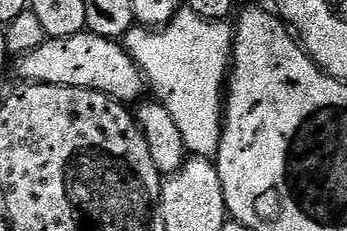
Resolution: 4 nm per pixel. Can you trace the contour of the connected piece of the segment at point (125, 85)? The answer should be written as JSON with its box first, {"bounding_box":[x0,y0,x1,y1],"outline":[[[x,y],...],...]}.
{"bounding_box":[17,32,148,104],"outline":[[[83,32],[76,36],[46,38],[17,59],[19,79],[68,88],[88,88],[123,104],[137,103],[147,93],[148,83],[121,41]]]}

